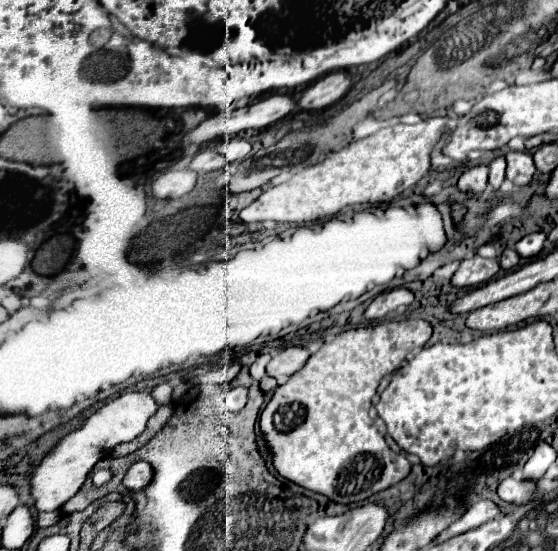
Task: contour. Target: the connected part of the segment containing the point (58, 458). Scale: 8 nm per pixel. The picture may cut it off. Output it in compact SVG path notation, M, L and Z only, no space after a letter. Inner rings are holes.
M128 392L96 410L82 428L64 436L58 446L40 462L32 474L32 498L40 512L52 512L64 506L84 484L86 476L98 460L110 456L114 446L130 442L146 428L148 418L158 410L158 404L148 392Z

